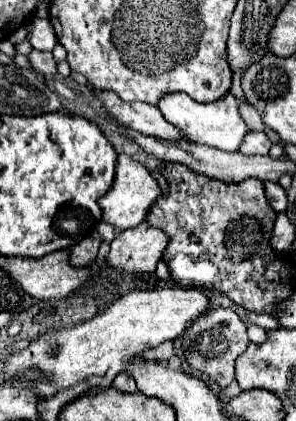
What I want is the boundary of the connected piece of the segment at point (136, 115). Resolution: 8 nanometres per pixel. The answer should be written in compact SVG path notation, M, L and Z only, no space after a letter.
M103 91L97 93L99 99L103 101L103 105L107 107L107 111L111 115L115 115L123 125L143 133L143 135L151 135L157 139L165 139L165 141L181 141L185 139L185 135L177 129L171 127L171 123L167 123L167 119L163 119L163 113L147 103L123 103L115 93L111 91Z

